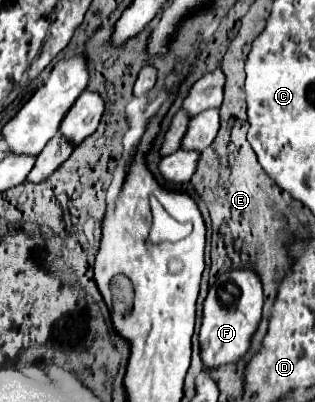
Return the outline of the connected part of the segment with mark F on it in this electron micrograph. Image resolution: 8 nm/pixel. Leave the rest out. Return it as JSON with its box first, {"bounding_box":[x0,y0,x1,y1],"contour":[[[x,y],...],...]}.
{"bounding_box":[200,270,262,370],"contour":[[[230,270],[222,274],[204,300],[204,320],[200,330],[200,358],[204,370],[222,364],[236,364],[252,344],[262,318],[262,284],[252,270]]]}

